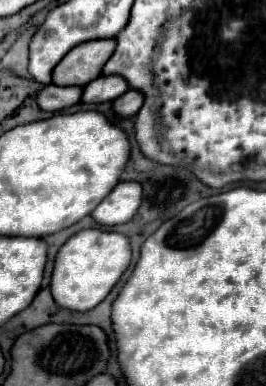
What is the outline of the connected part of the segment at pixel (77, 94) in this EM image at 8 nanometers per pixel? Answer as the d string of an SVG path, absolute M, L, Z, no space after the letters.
M49 84L37 92L37 104L43 112L59 112L59 110L71 108L79 100L81 100L81 88L77 86L61 88L61 86Z

